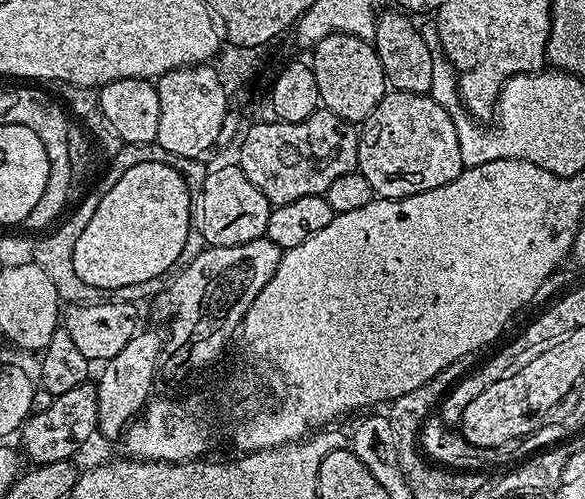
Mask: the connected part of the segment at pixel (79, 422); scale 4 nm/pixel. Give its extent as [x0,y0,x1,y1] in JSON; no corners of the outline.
[21,380,99,464]

